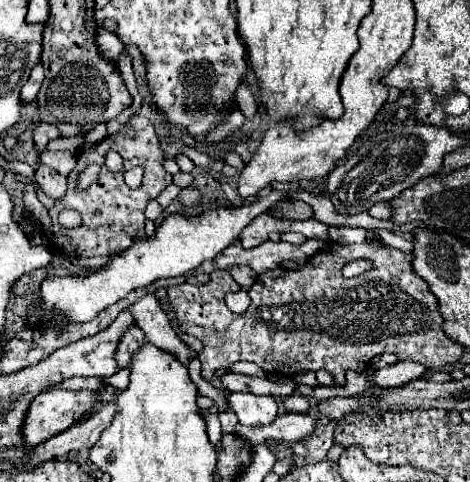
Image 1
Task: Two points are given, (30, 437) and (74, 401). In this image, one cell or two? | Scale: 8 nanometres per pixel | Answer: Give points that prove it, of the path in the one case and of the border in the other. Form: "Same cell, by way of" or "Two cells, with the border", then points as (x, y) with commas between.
Same cell, by way of (42, 412), (58, 402)

